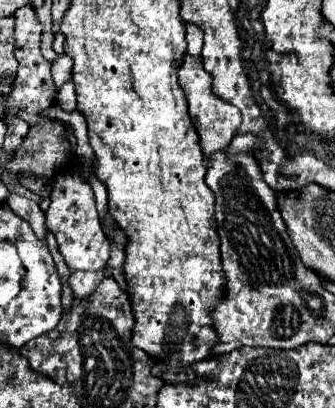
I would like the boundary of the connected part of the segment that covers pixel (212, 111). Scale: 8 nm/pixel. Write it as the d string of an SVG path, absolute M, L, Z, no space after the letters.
M186 54L184 56L184 62L178 70L178 82L186 94L186 100L188 100L188 114L196 126L196 132L200 136L200 146L202 146L202 152L206 156L222 150L224 146L228 146L228 142L232 142L232 138L236 136L238 128L240 128L240 122L242 122L242 114L236 106L232 106L230 102L222 100L220 96L216 96L212 92L212 76L210 72L204 70L204 62L202 62L202 56L190 56Z

